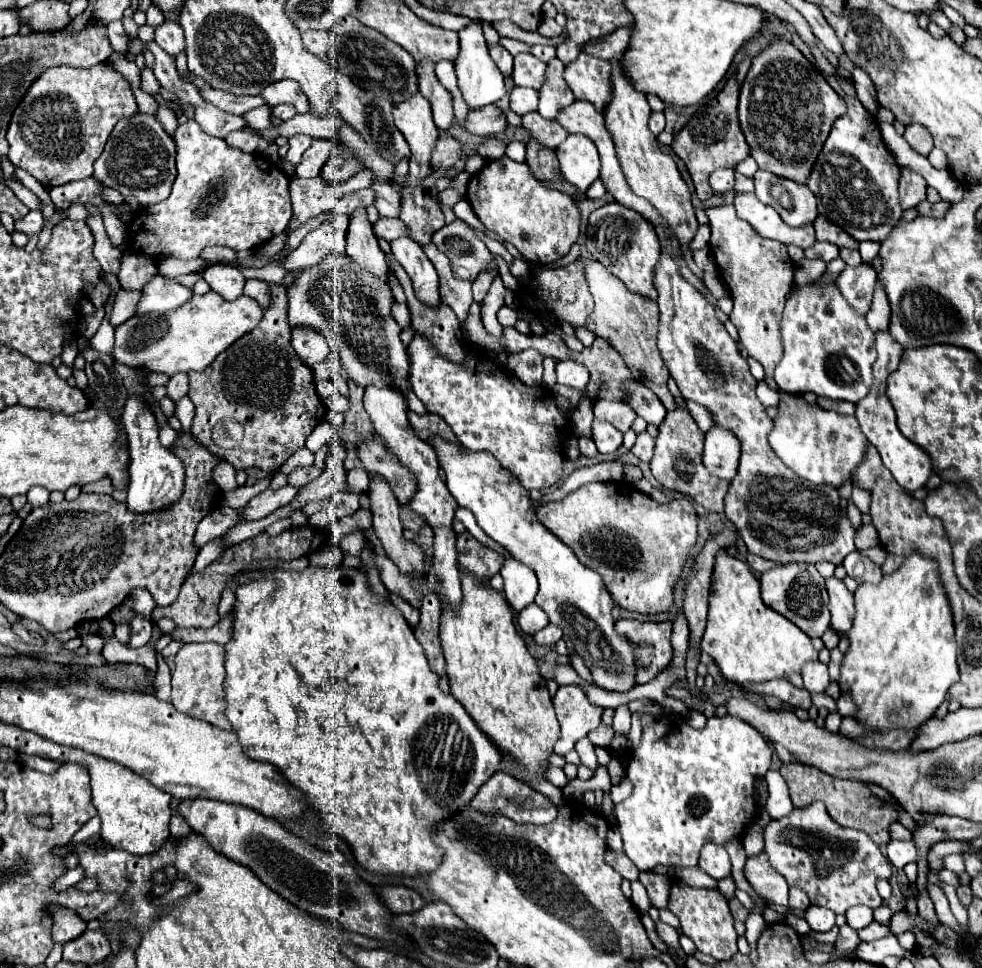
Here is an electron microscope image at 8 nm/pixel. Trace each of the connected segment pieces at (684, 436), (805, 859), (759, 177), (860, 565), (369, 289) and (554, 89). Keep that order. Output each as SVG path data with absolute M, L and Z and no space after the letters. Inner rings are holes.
M676 408L666 414L664 422L658 426L656 450L650 462L650 470L654 478L668 490L682 492L690 496L692 502L702 506L708 512L724 512L724 498L730 488L730 482L716 478L704 468L702 462L702 448L704 448L704 432L694 422L690 410Z
M822 802L806 808L794 808L792 814L772 820L764 828L766 854L772 866L788 880L804 888L814 906L830 908L844 914L850 906L866 904L872 909L882 906L883 899L876 888L876 878L890 878L892 866L880 848L866 832L836 824Z
M758 170L754 174L754 184L756 198L762 204L770 204L788 226L808 226L816 220L816 198L808 186L780 178L766 170Z
M852 552L844 558L844 564L842 564L848 572L848 576L852 576L858 584L862 582L880 582L882 578L882 572L880 572L880 566L874 564L870 558L862 556L860 552Z
M328 254L318 264L300 270L286 290L288 290L288 314L286 316L288 316L290 326L312 328L324 334L326 340L328 340L328 334L332 334L332 340L336 348L340 350L342 368L350 380L354 380L358 386L364 386L364 388L366 386L392 386L404 396L404 400L408 400L408 354L400 338L402 328L392 316L394 294L386 280L374 276L370 270L356 264L348 254ZM314 298L320 298L324 306L314 306L312 302Z
M560 58L548 62L548 82L544 82L544 86L540 88L540 104L538 104L538 112L546 120L556 120L556 116L576 100L572 90L562 78L562 70L564 62Z

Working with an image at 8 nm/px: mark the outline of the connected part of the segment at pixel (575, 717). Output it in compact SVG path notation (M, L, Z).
M560 686L554 702L558 702L558 723L562 730L554 752L564 756L574 748L576 740L600 726L602 708L592 706L578 686Z

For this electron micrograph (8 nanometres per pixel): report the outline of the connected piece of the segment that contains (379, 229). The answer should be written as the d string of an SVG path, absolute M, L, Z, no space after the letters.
M380 218L380 220L374 224L374 230L376 230L376 236L378 236L378 238L384 238L386 242L390 242L392 238L410 236L408 226L406 226L400 218Z

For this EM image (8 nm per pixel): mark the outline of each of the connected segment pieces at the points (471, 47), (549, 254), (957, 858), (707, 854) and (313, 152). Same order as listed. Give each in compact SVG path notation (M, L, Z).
M470 24L466 28L462 28L460 32L460 52L458 58L454 60L456 64L456 76L458 76L458 88L468 104L470 110L480 110L482 106L494 104L496 100L500 100L506 90L504 90L504 78L498 70L498 66L492 62L490 54L488 54L488 44L482 36L482 28L476 24Z
M508 156L486 162L482 170L470 176L466 198L480 222L502 240L514 244L534 266L564 258L580 236L580 210L574 200L536 180L526 162L518 164Z
M950 854L950 856L944 856L944 868L960 874L964 872L964 862L962 862L962 856L960 854Z
M708 844L708 846L702 848L698 866L700 866L708 876L712 876L712 878L716 878L716 880L722 880L722 878L730 876L730 870L732 870L728 852L726 852L722 846L716 846L716 844Z
M314 138L310 148L304 152L302 162L296 166L296 176L298 178L314 178L314 176L318 176L322 166L324 166L324 162L332 154L332 150L334 150L332 140Z

